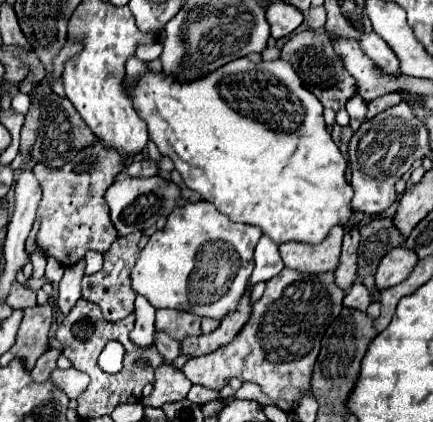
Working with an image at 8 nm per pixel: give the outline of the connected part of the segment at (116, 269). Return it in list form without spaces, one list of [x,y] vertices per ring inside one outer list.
[[[130,233],[128,237],[118,237],[112,247],[108,249],[108,253],[104,253],[104,265],[98,273],[88,275],[82,279],[82,299],[96,303],[102,309],[102,315],[106,321],[114,323],[120,321],[124,317],[128,317],[134,311],[134,299],[136,293],[130,287],[130,271],[136,263],[136,255],[138,255],[138,241],[140,241],[142,233]]]

